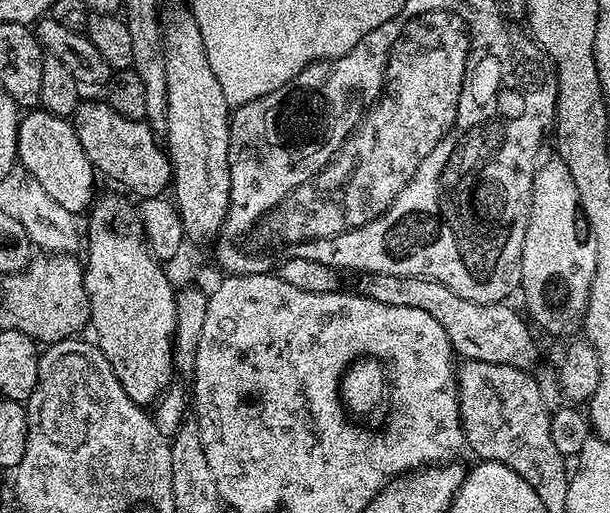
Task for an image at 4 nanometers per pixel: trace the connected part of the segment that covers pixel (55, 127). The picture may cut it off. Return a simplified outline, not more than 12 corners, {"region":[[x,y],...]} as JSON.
{"region":[[42,110],[19,122],[17,160],[76,214],[97,173],[70,119]]}

